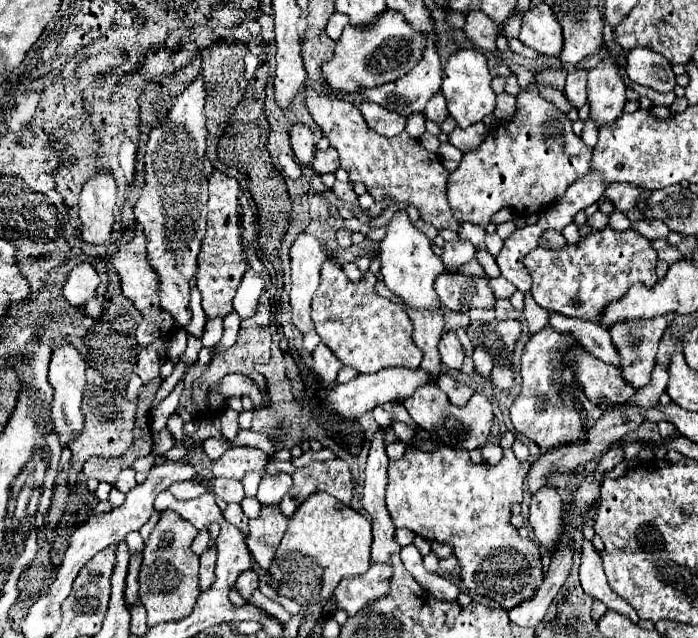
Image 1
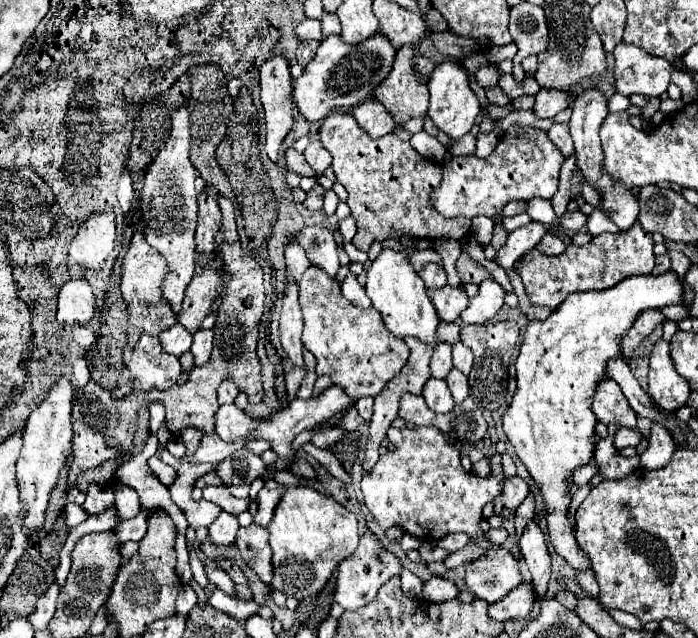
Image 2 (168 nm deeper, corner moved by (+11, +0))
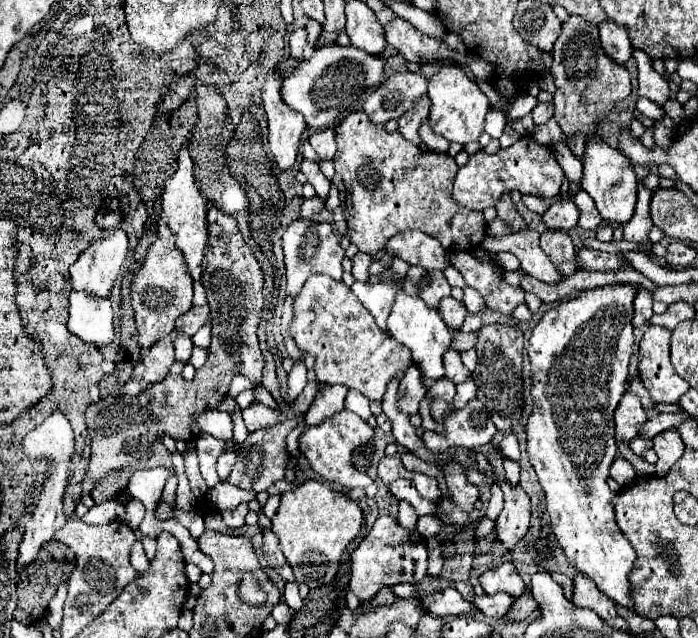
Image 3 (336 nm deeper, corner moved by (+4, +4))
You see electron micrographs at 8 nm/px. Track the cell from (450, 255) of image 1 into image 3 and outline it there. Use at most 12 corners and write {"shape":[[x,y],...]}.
{"shape":[[409,267],[405,287],[437,307],[451,293],[443,271]]}

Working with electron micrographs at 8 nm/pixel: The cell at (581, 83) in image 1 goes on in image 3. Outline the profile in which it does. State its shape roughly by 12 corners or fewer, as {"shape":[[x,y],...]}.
{"shape":[[537,103],[531,111],[535,123],[545,123],[553,117],[553,103]]}

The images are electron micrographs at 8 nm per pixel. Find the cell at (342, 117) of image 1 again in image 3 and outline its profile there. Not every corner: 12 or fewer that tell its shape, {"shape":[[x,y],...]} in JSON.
{"shape":[[363,111],[335,127],[351,243],[375,255],[419,229],[473,251],[483,213],[455,205],[455,159]]}

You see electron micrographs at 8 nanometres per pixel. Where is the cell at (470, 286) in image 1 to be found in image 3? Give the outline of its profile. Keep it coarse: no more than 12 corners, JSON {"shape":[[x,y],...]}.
{"shape":[[441,299],[439,311],[451,331],[463,325],[465,303]]}

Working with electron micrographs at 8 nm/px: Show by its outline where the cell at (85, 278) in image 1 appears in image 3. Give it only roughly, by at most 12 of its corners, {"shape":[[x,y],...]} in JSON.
{"shape":[[73,289],[67,329],[91,345],[113,341],[111,301]]}

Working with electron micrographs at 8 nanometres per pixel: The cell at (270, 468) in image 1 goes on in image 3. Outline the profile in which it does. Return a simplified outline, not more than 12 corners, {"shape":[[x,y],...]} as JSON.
{"shape":[[225,451],[217,459],[217,473],[223,481],[235,465],[235,453]]}

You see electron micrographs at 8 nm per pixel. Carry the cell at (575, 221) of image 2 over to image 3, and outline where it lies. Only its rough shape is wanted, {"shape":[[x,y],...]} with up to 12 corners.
{"shape":[[571,199],[555,201],[543,221],[549,229],[577,225],[579,209]]}

